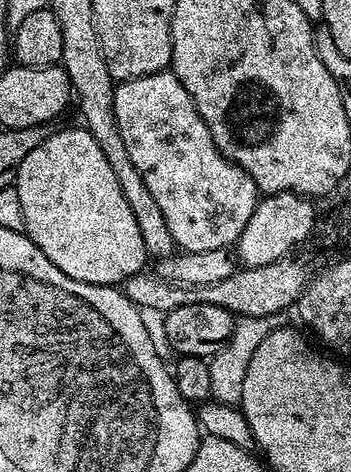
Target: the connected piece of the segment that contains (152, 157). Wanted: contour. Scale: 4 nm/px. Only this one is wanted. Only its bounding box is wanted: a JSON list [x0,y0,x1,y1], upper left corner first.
[114,69,259,252]

